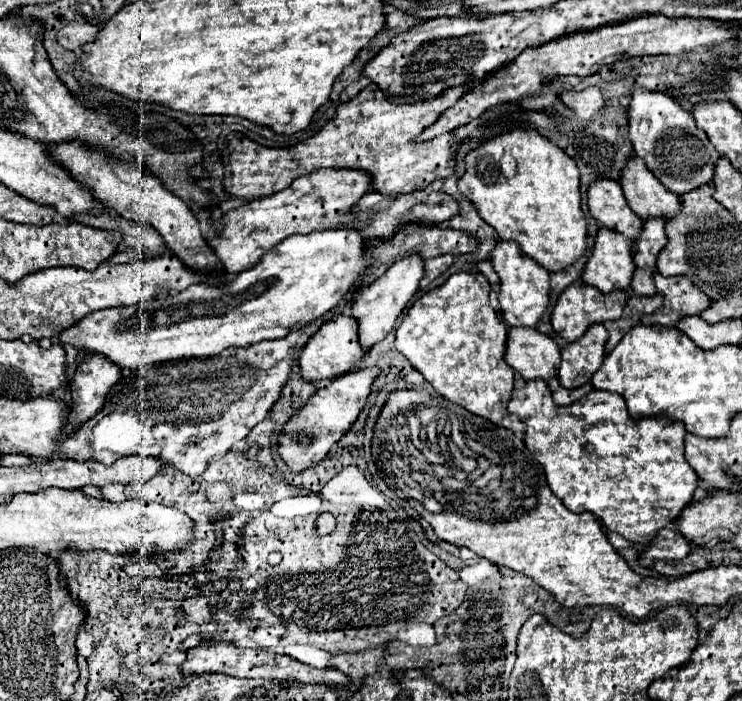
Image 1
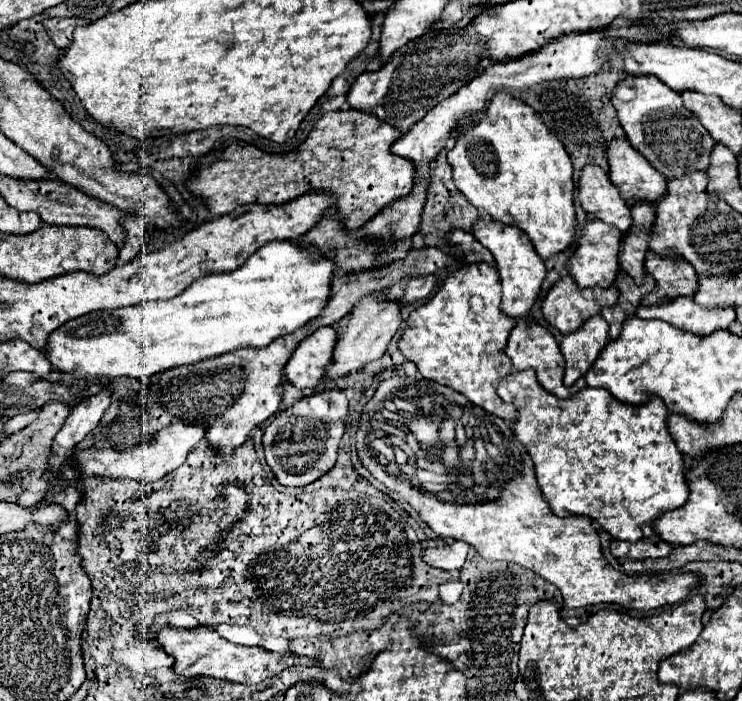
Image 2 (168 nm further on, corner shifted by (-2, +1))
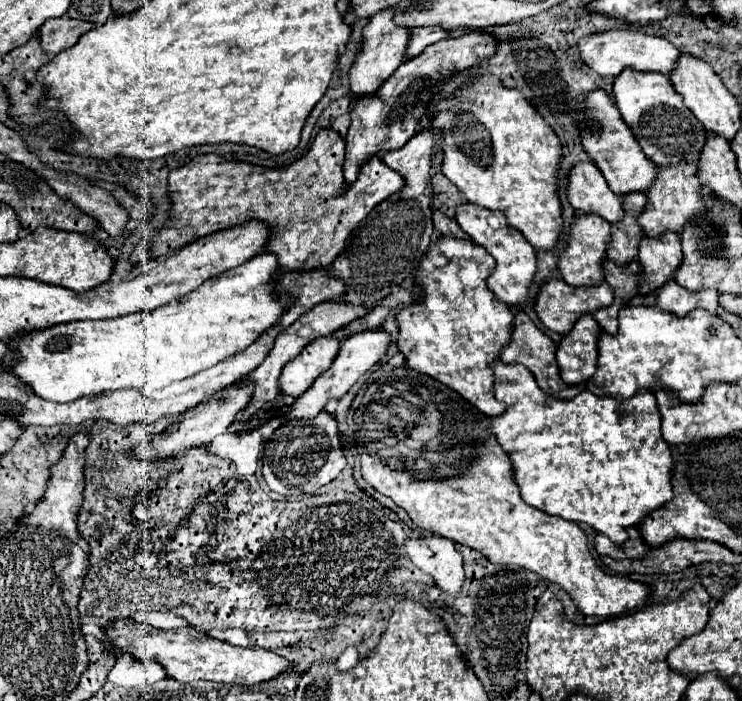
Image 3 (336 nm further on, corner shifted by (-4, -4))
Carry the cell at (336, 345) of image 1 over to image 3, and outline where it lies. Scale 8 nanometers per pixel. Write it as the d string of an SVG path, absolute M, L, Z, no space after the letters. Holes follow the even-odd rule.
M324 336L310 342L310 346L306 346L302 354L298 354L298 358L290 360L284 366L278 378L280 392L292 398L304 394L312 386L312 382L332 366L338 350L340 342L332 336Z

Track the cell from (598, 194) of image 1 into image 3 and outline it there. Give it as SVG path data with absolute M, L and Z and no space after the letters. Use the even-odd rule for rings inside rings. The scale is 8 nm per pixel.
M578 162L568 172L568 202L580 214L598 214L610 224L622 220L622 202L616 196L602 172L592 162Z

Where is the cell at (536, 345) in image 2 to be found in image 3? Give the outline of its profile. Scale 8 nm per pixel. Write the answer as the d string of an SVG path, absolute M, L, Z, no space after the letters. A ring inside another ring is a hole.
M518 310L516 316L514 316L514 324L512 324L512 338L510 342L500 350L500 360L510 364L510 362L518 362L518 364L524 364L536 378L538 386L550 394L550 396L556 396L556 398L562 398L562 400L570 400L574 398L578 392L584 390L584 384L576 384L576 386L570 386L570 384L564 384L562 378L560 378L560 370L558 370L558 364L556 364L556 344L542 332L534 326L534 322L522 312Z

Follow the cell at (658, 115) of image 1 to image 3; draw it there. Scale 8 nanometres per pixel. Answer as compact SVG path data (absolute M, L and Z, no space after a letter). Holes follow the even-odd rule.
M634 68L622 70L614 82L616 106L636 136L646 158L656 166L674 166L682 160L696 162L706 140L706 130L694 114L682 104L682 96L674 92L670 80L660 72L640 72Z

